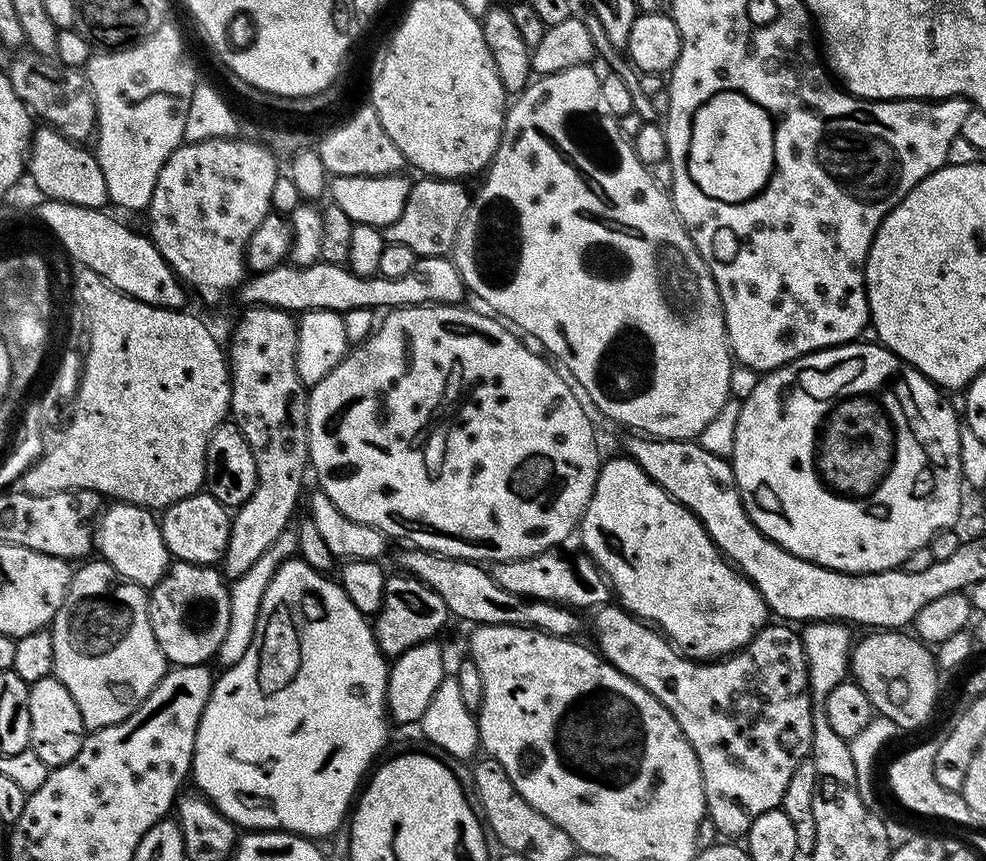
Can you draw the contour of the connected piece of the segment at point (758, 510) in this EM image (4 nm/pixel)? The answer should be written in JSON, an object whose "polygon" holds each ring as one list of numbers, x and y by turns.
{"polygon":[[853,342,853,343,850,343,850,344,838,344,838,345,836,345,836,347,834,347,834,348,821,348,821,349,820,349,820,351,818,351,818,352,811,352,811,353,810,353,810,354,806,354,806,355,805,355,805,356,799,356,799,357,798,357,798,359,796,359,796,360,793,360,793,361,792,361,792,363,791,363,791,364,783,364,783,365,782,365,782,367,781,367,781,368,774,368,774,369,772,369,772,371,771,371,771,372,765,372,765,373,763,373,763,375,761,375,761,376,760,376,760,377,759,377,759,379,757,379,757,380,756,380,756,385,755,385,755,386,754,386,754,390,750,390,750,394,749,394,749,395,748,395,748,397,747,397,747,398,746,398,746,399,745,399,745,400,744,400,744,401,742,401,742,406,741,406,741,413,740,413,740,414,738,414,738,422,737,422,737,428,736,428,736,430,735,430,735,432,734,432,734,442,733,442,733,450,732,450,732,453,731,453,731,455,730,455,730,463,731,463,731,466,732,466,732,469,733,469,733,470,734,470,734,474,735,474,735,475,736,475,736,484,737,484,737,486,739,486,739,487,740,487,740,497,741,497,741,498,742,498,742,499,744,499,744,508,745,508,745,510,746,510,746,511,747,511,747,512,748,512,748,516,749,516,749,518,750,518,750,519,752,519,752,520,753,520,753,522,754,522,754,523,755,523,755,524,756,524,756,525,757,525,757,526,758,526,758,530,759,530,759,531,760,531,760,532,761,532,761,533,762,533,762,535,763,535,763,536,767,536,767,537,768,537,768,539,769,539,769,540,772,540,772,541,773,541,773,542,774,542,774,543,775,543,775,544,777,544,777,545,778,545,778,546,782,546,782,547,783,547,783,548,785,548,785,549,786,549,786,551,788,551,788,552,789,552,789,553,790,553,790,554,794,554,794,555,795,555,795,556,797,556,797,557,798,557,798,558,802,558,802,559,803,559,803,560,809,560,809,561,810,561,810,562,814,562,814,563,815,563,815,564,817,564,817,565,818,565,818,566,822,566,822,567,823,567,823,568,833,568,833,570,835,570,835,572,854,572,854,573,858,573,858,572,891,572,891,571,892,571,892,569,893,569,893,568,899,568,899,567,901,567,901,566,903,566,903,564,904,564,904,563,905,563,905,562,906,562,906,558,910,558,910,554,914,554,914,550,918,550,918,549,919,549,919,548,926,548,926,547,929,547,929,545,931,545,931,543,932,543,932,540,933,540,933,539,934,539,934,538,935,538,935,536,937,536,937,534,939,534,939,533,940,533,940,532,942,532,942,531,945,531,945,530,948,530,948,529,951,529,951,528,952,528,952,527,953,527,953,525,955,525,955,524,952,524,952,523,954,523,954,522,955,522,955,520,956,520,956,519,958,519,958,518,959,518,959,516,960,516,960,488,961,488,961,489,962,489,962,477,961,477,961,475,960,475,960,429,961,429,961,427,962,427,962,420,961,420,961,417,960,417,960,416,959,416,959,415,958,415,958,412,957,412,957,416,958,416,958,417,956,417,956,412,955,412,955,410,954,410,954,409,952,409,952,404,951,404,951,402,950,402,950,401,948,401,948,400,947,400,947,398,946,398,946,397,944,397,944,396,947,396,947,395,945,395,945,393,944,393,944,392,943,392,943,391,941,391,941,389,939,389,939,388,937,388,937,387,936,387,936,385,935,385,935,384,933,384,933,383,932,383,932,381,930,381,930,380,927,380,927,378,926,378,926,377,925,377,925,376,923,376,923,375,922,375,922,373,921,373,921,372,920,372,920,371,919,371,919,370,917,370,917,368,912,368,912,367,911,367,911,366,910,366,910,365,908,365,908,364,907,364,907,362,905,362,905,360,900,360,900,359,898,359,898,357,897,357,897,356,896,356,896,355,895,355,895,354,893,354,893,353,892,353,892,351,890,351,890,349,888,349,888,348,886,348,886,347,884,347,884,345,883,345,883,344,881,344,881,343,879,343,879,342,871,342,871,343,872,343,872,344,860,344,860,343,861,343,861,342]]}

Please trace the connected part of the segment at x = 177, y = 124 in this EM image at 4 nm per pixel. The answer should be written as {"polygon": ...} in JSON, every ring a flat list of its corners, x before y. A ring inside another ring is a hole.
{"polygon":[[169,22,161,23,152,36,119,50,104,50,93,55,86,65,88,85,96,100,96,131,94,155,100,164,102,178,106,178,108,199,120,208,147,209,158,174,175,148,185,143,184,127,186,110,190,110,190,98,198,83,196,72,184,53,184,40,180,32]]}

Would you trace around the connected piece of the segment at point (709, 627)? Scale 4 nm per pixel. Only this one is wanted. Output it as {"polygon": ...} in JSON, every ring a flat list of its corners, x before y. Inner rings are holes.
{"polygon":[[605,459,601,463,594,494,578,520,578,537,584,547,581,549,600,567,620,607,663,632,692,659,719,660,745,648,770,620,768,604,762,594,743,572,725,560,689,508,658,487,635,460,623,459]]}

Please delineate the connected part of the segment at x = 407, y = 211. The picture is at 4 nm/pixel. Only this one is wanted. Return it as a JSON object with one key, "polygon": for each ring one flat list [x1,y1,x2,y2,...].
{"polygon":[[420,178,412,184,410,194,406,198,406,206,402,206,402,214,398,214,398,222,390,222,390,226,382,229,385,244,410,246,410,250,421,256,448,256,455,249,458,230,468,213,470,192,458,180,437,180,435,178]]}

